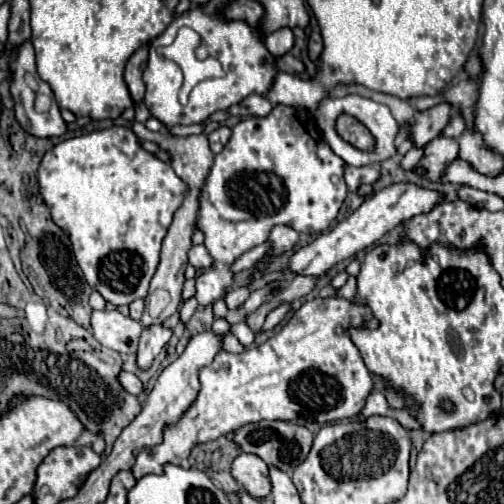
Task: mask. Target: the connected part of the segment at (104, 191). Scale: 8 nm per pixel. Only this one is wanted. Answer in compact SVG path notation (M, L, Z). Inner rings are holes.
M114 125L110 129L64 139L48 149L38 167L38 185L52 221L68 235L88 285L96 285L94 289L112 305L130 305L134 299L146 297L148 281L158 265L162 239L188 193L188 185L174 173L174 169L144 151L132 129Z

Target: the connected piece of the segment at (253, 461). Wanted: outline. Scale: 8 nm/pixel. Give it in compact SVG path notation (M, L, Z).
M238 453L232 461L232 477L256 499L266 497L268 489L272 489L268 481L268 465L252 453Z

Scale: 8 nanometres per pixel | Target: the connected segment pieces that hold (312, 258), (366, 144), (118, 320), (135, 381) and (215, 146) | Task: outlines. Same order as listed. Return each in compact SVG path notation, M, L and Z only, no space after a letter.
M414 183L390 185L390 187L374 193L372 197L366 197L366 201L356 211L352 211L344 221L340 221L334 229L318 235L310 245L298 249L290 259L290 269L294 273L302 273L302 275L316 275L316 277L326 275L336 263L340 263L348 257L354 257L358 251L376 243L384 233L388 233L390 229L394 229L408 217L426 213L436 203L440 203L440 195L432 189L424 189Z
M340 115L338 123L336 123L338 135L342 139L346 139L348 143L352 143L354 147L362 149L362 151L372 151L374 149L374 137L372 133L354 117L350 115Z
M104 309L92 313L92 335L108 349L118 353L136 353L142 325L118 309Z
M120 373L120 383L124 385L124 389L128 389L128 393L132 393L132 395L140 395L142 391L144 391L144 385L142 385L142 381L134 375L134 373Z
M218 127L216 131L212 131L212 133L208 135L208 141L210 141L210 149L212 149L212 153L220 153L222 147L228 143L230 135L232 135L232 131L230 131L228 127Z

